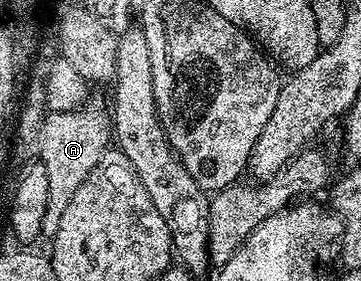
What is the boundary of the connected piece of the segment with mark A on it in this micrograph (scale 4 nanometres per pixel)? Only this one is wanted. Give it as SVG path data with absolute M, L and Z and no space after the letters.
M91 102L82 108L74 108L72 112L48 111L41 126L38 154L45 166L45 174L49 174L49 198L42 230L44 237L54 236L57 222L61 222L61 214L65 214L65 206L69 206L73 194L77 194L77 186L89 178L97 162L101 162L109 150L112 140L111 117L106 107L98 108Z

